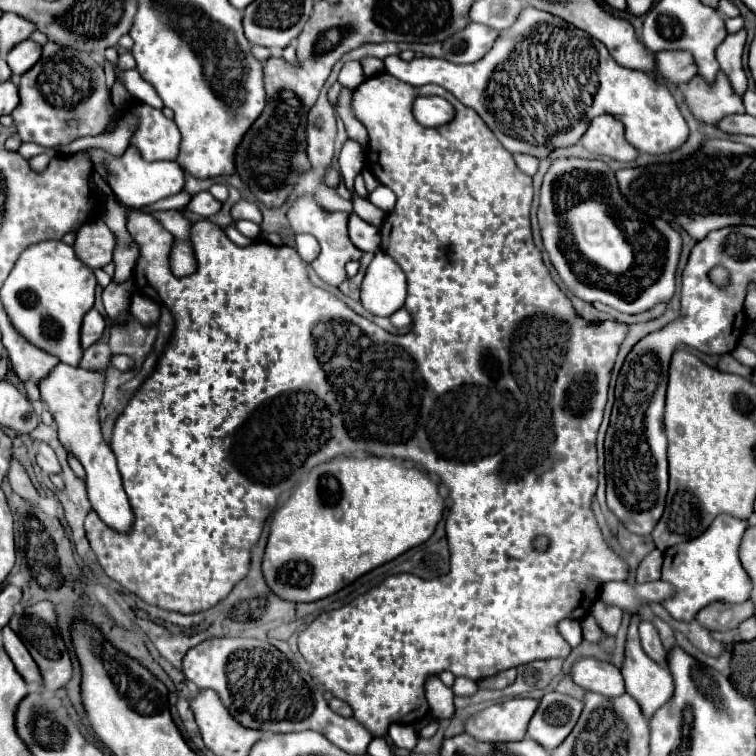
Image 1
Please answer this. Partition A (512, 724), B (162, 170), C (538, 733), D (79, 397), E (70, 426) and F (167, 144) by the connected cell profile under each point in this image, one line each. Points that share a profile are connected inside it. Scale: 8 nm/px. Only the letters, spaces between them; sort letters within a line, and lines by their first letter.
A
B
C
D E
F

